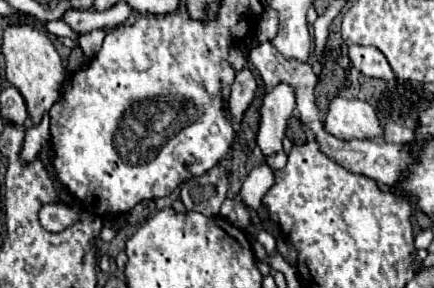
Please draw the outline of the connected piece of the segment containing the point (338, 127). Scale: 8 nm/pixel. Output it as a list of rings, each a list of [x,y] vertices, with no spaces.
[[[336,96],[330,102],[324,128],[340,140],[374,140],[384,136],[384,128],[376,116],[376,110],[368,102],[350,100],[346,96]]]

